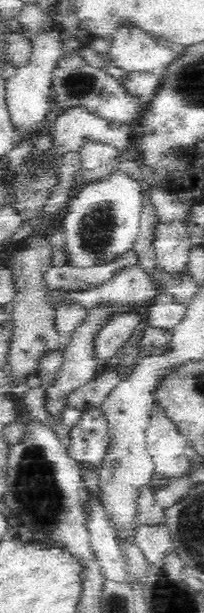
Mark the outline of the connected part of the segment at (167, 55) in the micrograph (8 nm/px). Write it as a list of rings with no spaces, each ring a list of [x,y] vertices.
[[[123,22],[110,41],[111,64],[129,72],[146,70],[161,77],[181,54],[181,49],[159,46],[150,32],[132,22]]]

